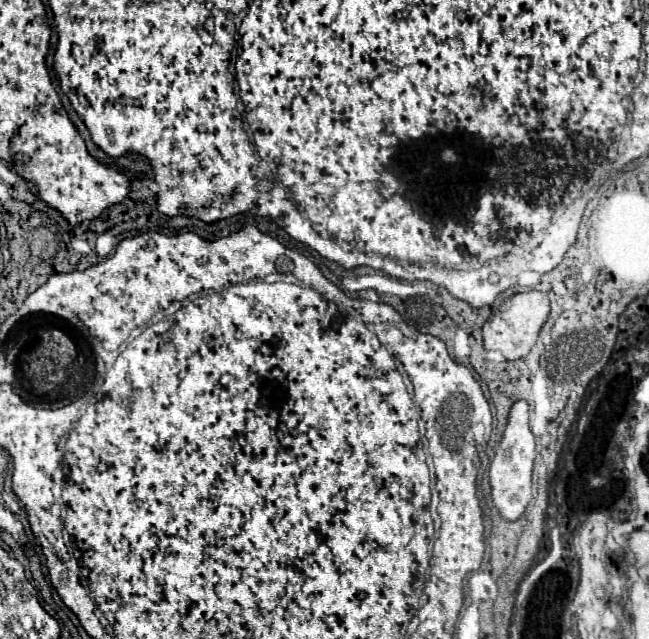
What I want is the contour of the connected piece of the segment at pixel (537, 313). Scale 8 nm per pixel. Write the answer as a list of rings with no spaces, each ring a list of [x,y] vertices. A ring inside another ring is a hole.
[[[524,292],[524,294],[514,294],[512,298],[506,298],[498,308],[498,312],[482,328],[484,348],[502,352],[506,360],[524,358],[534,346],[540,328],[548,320],[548,312],[550,312],[550,302],[548,302],[548,296],[542,292]]]

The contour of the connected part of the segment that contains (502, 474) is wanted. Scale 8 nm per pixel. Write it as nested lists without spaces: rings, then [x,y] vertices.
[[[516,400],[516,404],[510,410],[508,426],[504,430],[504,436],[498,444],[498,450],[494,454],[494,460],[490,464],[488,476],[492,486],[492,504],[498,508],[500,516],[508,522],[514,522],[522,516],[524,508],[532,500],[532,464],[534,464],[536,452],[534,452],[534,436],[528,428],[528,404],[524,400]]]

